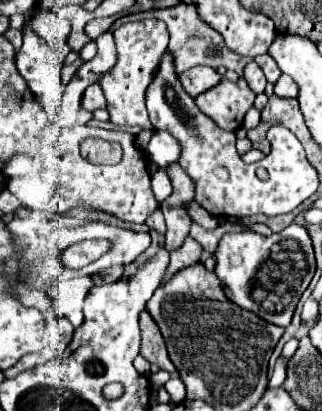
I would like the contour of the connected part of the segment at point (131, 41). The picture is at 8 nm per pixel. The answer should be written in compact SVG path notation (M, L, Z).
M145 19L135 21L119 27L115 33L117 43L117 65L99 81L105 99L107 99L107 111L111 115L113 125L139 125L141 129L151 131L151 121L145 109L145 91L149 83L155 79L155 73L159 69L159 61L167 49L169 33L163 21L157 19Z

